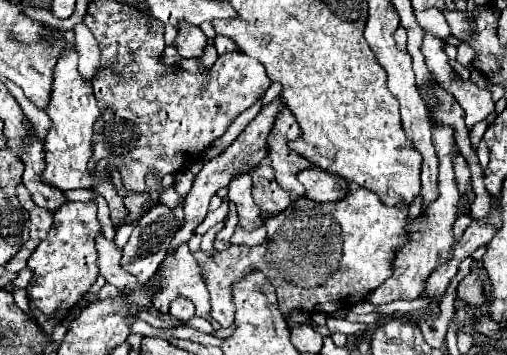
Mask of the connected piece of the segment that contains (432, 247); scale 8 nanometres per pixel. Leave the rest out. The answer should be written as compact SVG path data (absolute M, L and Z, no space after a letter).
M436 124L432 130L432 138L434 138L434 146L440 158L440 198L428 206L426 214L420 216L418 220L414 220L412 224L406 226L406 244L402 248L398 248L394 252L394 260L392 260L392 276L378 288L374 290L374 294L370 294L368 302L372 302L374 306L380 304L388 304L394 300L416 300L424 294L424 286L428 276L442 264L446 262L446 256L452 248L454 236L452 236L452 224L456 220L456 204L458 204L458 188L454 186L454 168L452 168L452 152L456 150L456 142L454 142L454 132L450 126L442 126Z

